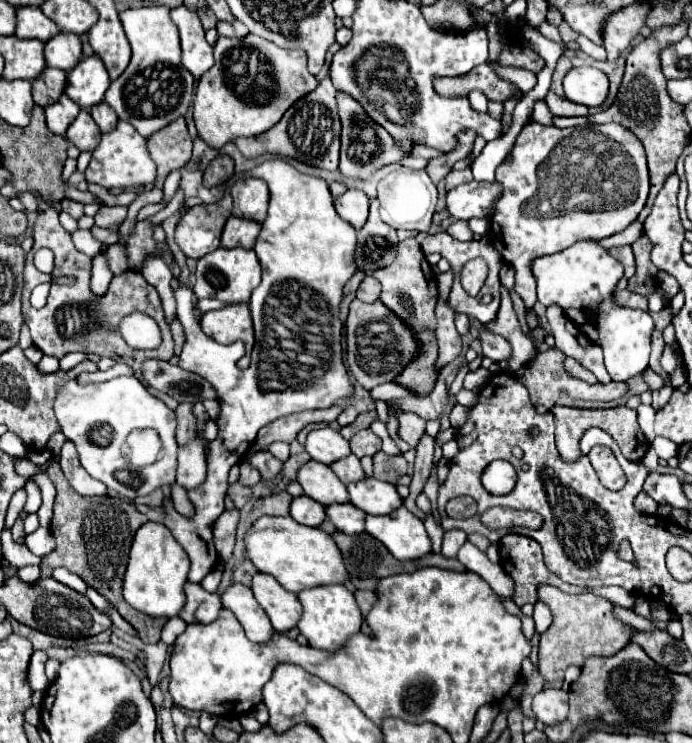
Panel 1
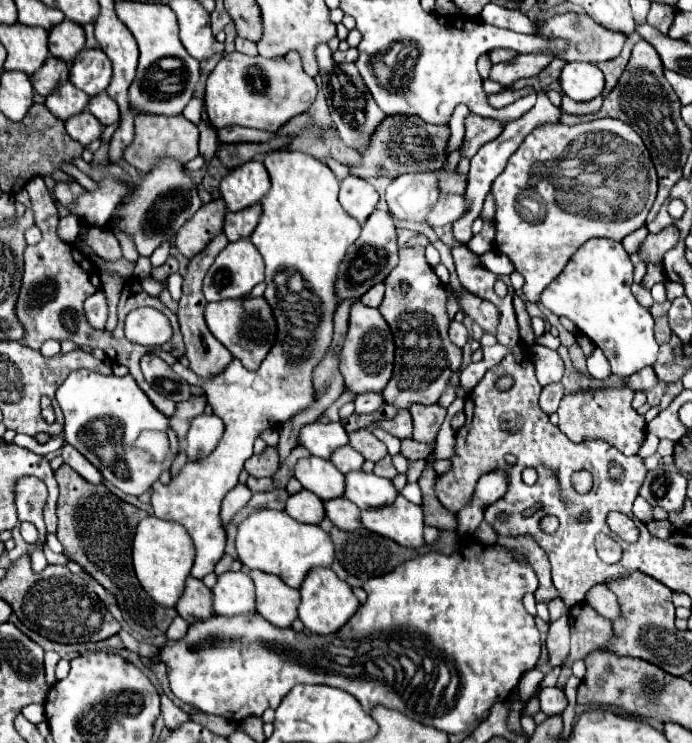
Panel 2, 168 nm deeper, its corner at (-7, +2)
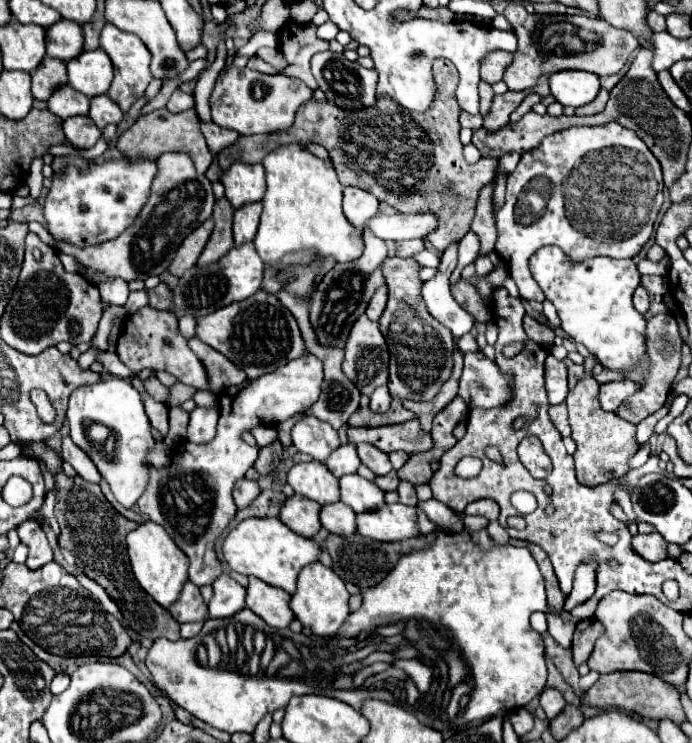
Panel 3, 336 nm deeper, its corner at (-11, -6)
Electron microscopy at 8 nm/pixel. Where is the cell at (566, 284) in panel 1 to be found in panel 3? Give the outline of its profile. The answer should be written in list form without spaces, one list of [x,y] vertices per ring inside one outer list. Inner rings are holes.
[[[544,246],[531,256],[529,267],[545,298],[555,304],[561,328],[595,354],[605,368],[623,372],[645,356],[645,318],[631,302],[631,296],[641,282],[641,274],[633,260],[599,256],[573,262],[561,248]]]

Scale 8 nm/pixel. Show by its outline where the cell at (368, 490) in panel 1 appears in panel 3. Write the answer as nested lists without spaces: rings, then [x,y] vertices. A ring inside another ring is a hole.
[[[347,474],[339,480],[341,486],[341,502],[351,506],[357,514],[365,510],[375,510],[385,504],[385,492],[359,474]]]

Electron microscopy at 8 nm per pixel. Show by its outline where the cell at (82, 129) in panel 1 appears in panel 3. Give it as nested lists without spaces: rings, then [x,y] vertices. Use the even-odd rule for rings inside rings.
[[[73,116],[63,120],[63,132],[67,140],[79,148],[91,148],[101,136],[101,130],[89,116]]]

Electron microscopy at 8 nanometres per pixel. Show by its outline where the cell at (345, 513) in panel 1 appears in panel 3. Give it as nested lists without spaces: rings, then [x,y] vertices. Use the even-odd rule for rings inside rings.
[[[333,502],[321,508],[321,526],[325,530],[329,530],[331,534],[339,534],[339,536],[351,536],[357,532],[355,526],[355,512],[343,504],[343,502]]]

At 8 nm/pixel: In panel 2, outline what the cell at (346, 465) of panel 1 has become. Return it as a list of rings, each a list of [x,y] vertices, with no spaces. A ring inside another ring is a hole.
[[[347,444],[347,446],[337,448],[337,450],[333,452],[331,462],[337,466],[339,472],[347,474],[347,472],[353,472],[353,470],[361,470],[365,458],[363,458],[359,452],[355,452],[355,450]]]

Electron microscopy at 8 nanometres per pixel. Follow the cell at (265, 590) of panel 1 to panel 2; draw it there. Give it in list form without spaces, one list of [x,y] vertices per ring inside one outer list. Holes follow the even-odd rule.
[[[251,570],[249,576],[257,588],[257,612],[279,628],[289,628],[297,618],[299,590],[283,584],[277,576]]]

